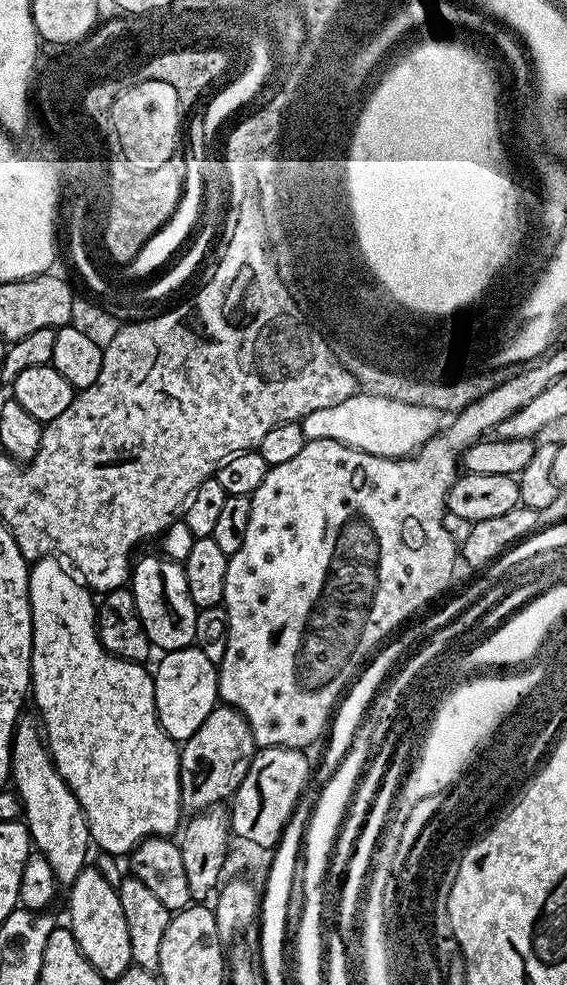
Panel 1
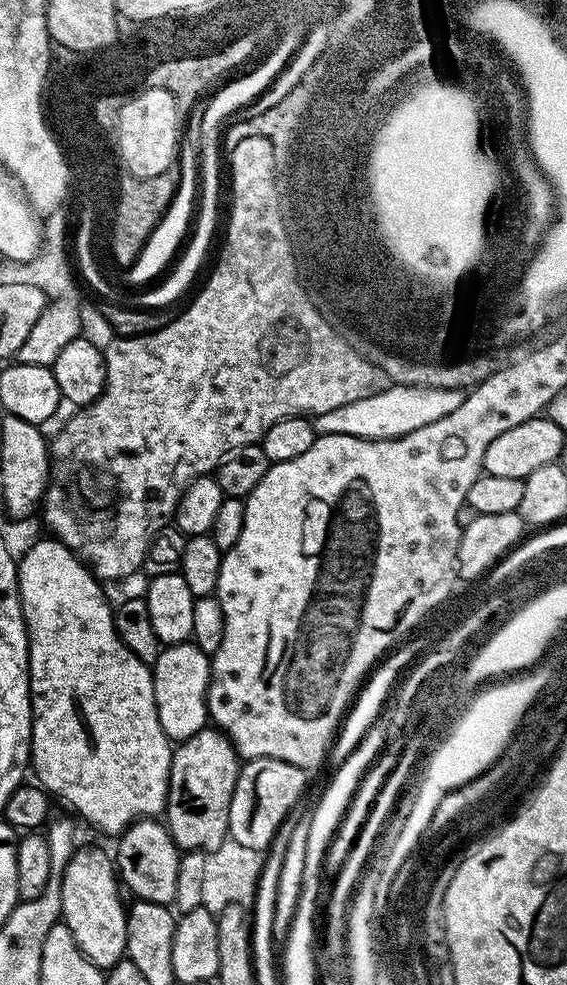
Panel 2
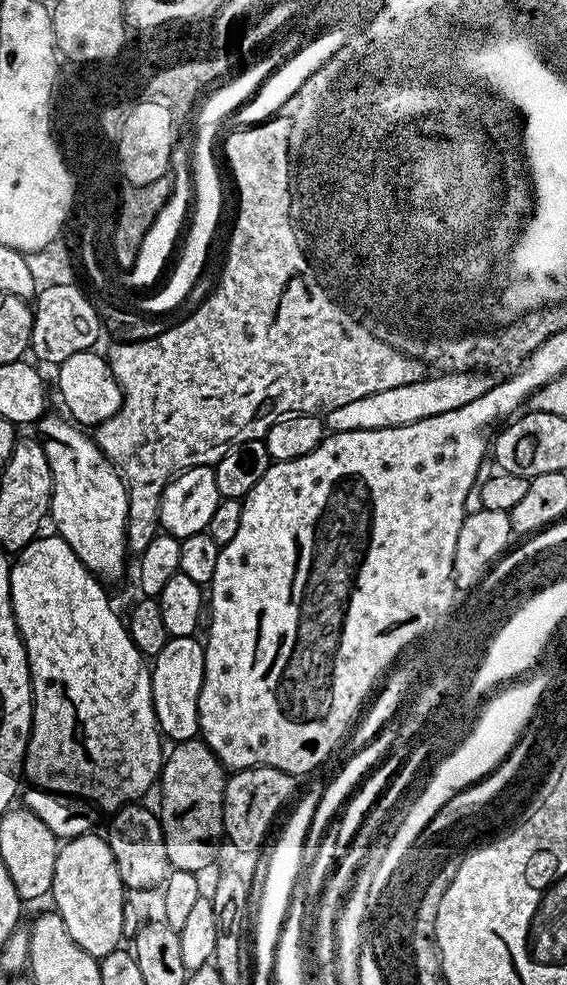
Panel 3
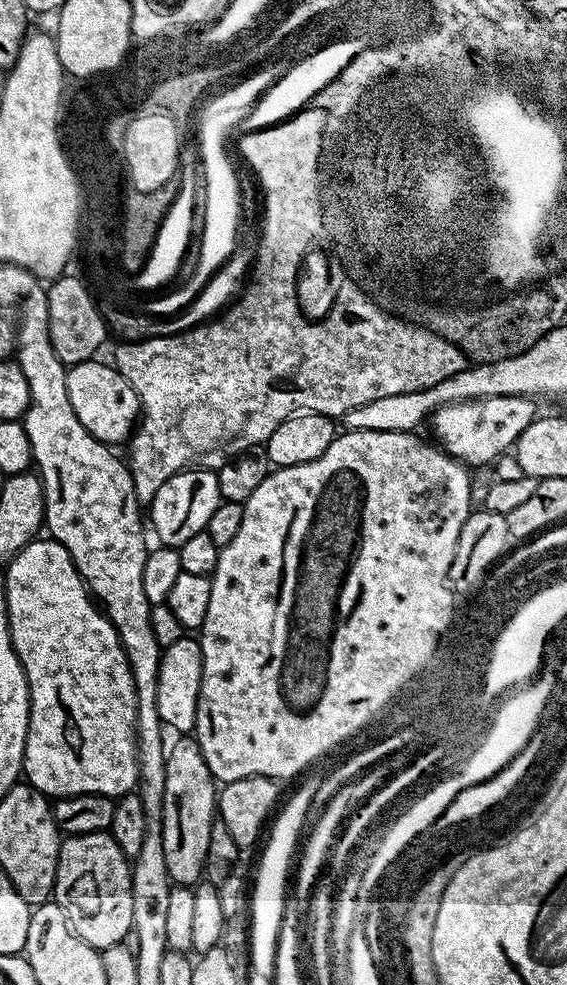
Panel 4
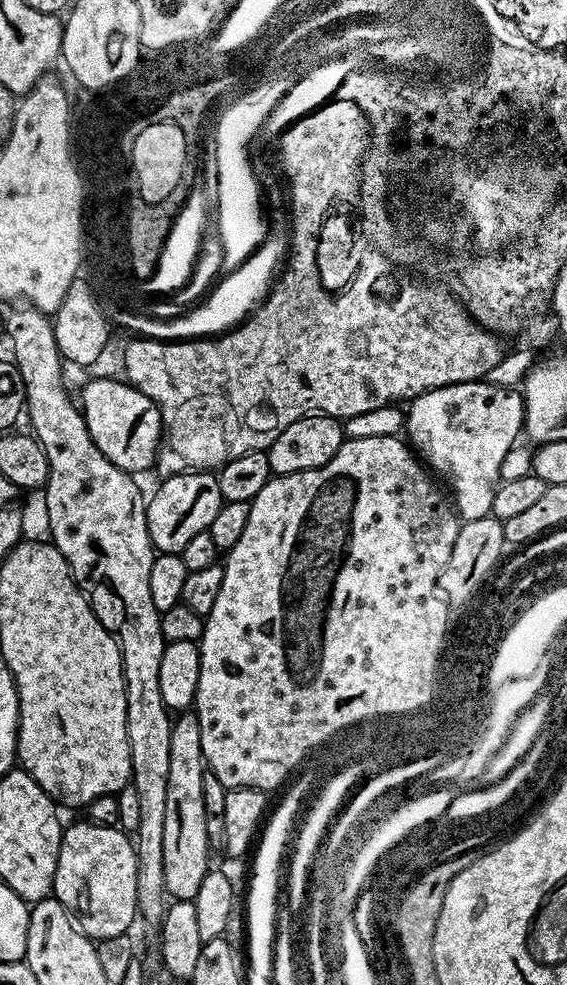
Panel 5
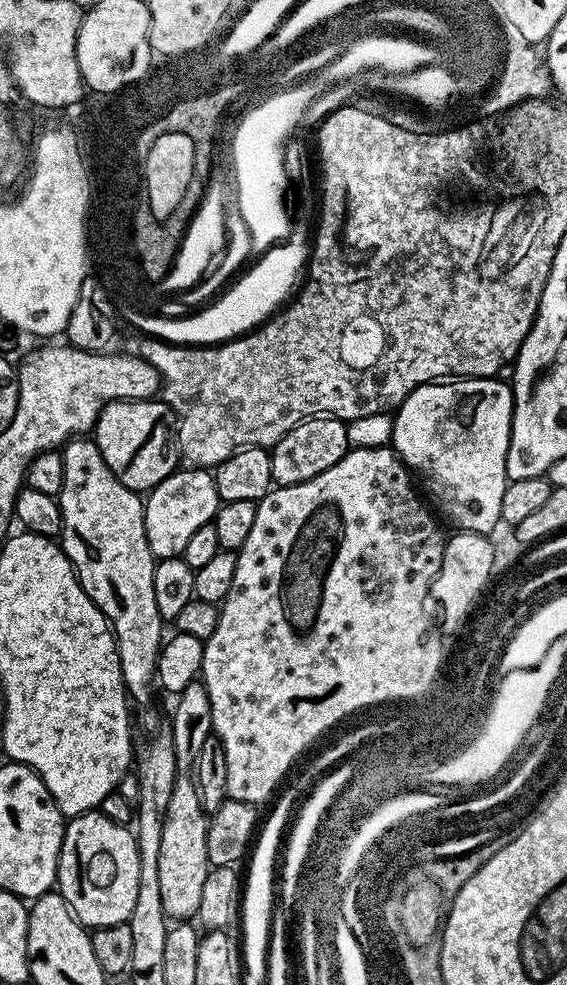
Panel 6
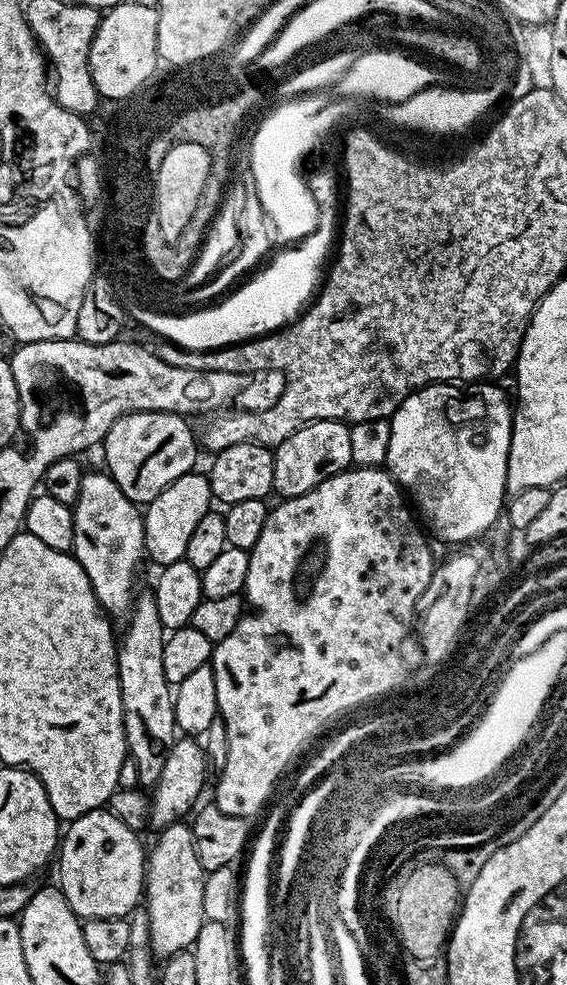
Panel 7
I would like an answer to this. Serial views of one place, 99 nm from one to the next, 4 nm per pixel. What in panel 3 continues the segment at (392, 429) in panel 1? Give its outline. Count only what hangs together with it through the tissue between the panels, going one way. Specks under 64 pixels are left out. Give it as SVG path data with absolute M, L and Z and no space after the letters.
M444 370L439 374L432 374L436 376L429 375L410 386L394 386L394 390L382 390L382 394L374 394L370 398L358 398L358 402L349 402L347 406L338 406L338 410L327 413L326 424L332 432L349 432L367 428L393 428L410 422L418 422L422 418L434 418L434 414L446 414L446 410L458 410L458 406L466 406L469 402L474 402L474 398L482 398L482 394L486 394L486 390L490 390L494 383L493 377L490 378L487 374L489 373L484 370L475 372Z

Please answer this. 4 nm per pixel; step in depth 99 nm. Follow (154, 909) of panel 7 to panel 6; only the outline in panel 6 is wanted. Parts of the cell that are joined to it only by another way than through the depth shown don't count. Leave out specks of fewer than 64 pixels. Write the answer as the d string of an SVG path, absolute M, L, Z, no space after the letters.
M177 775L162 826L162 850L158 854L158 883L162 886L162 906L165 916L173 921L187 921L200 911L202 886L206 886L210 871L206 854L208 821L209 817L200 805L195 779L191 775Z

